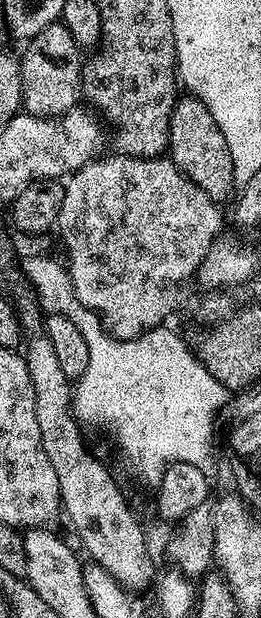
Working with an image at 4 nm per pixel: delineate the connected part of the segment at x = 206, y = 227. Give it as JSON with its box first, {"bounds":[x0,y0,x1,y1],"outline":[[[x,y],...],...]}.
{"bounds":[55,156,222,337],"outline":[[[102,156],[100,159],[90,161],[88,165],[77,170],[76,173],[72,174],[64,182],[65,194],[63,195],[63,207],[57,216],[55,229],[56,232],[61,232],[61,241],[65,244],[66,258],[64,257],[64,260],[67,262],[71,287],[75,287],[75,295],[79,299],[79,303],[83,303],[83,307],[87,307],[92,313],[96,313],[100,317],[101,322],[104,323],[105,328],[114,337],[137,337],[147,329],[164,326],[168,322],[165,320],[176,311],[177,304],[181,301],[181,288],[192,277],[194,280],[195,274],[200,270],[203,259],[209,253],[209,248],[211,248],[214,241],[218,240],[220,233],[217,232],[221,229],[222,206],[218,202],[213,201],[211,195],[207,195],[207,191],[203,191],[195,183],[191,183],[191,179],[187,179],[187,175],[183,175],[179,171],[179,167],[175,167],[175,163],[170,161],[168,156],[112,156]]]}

